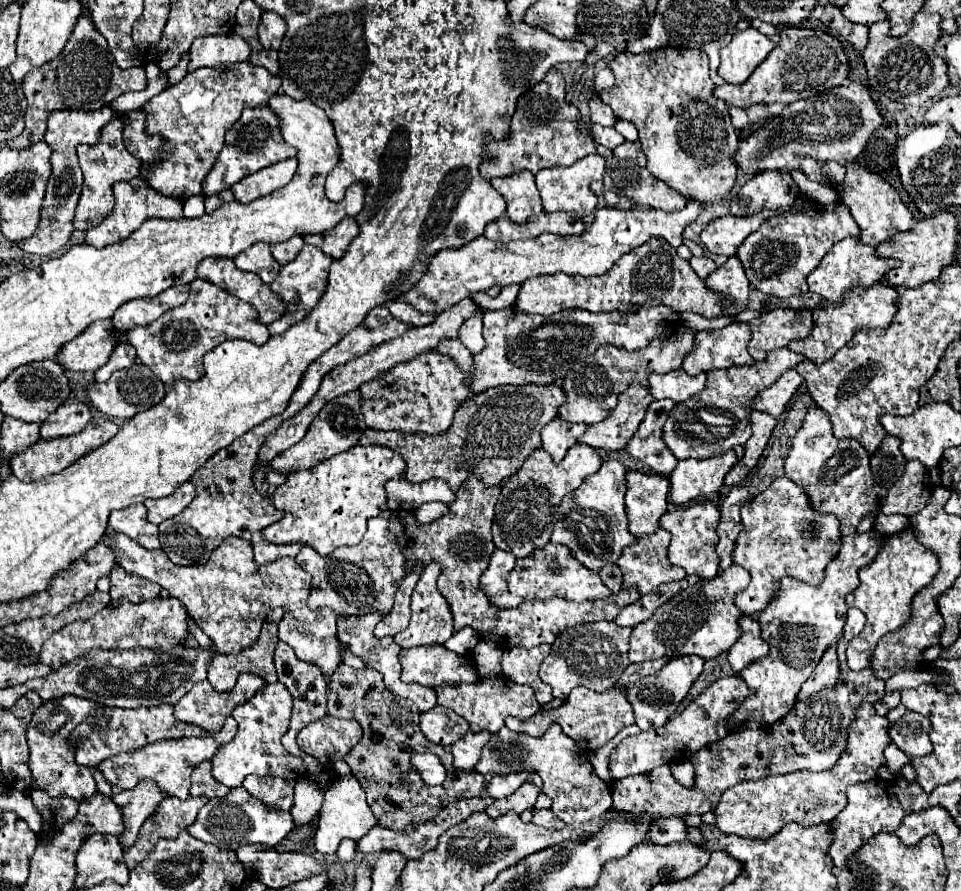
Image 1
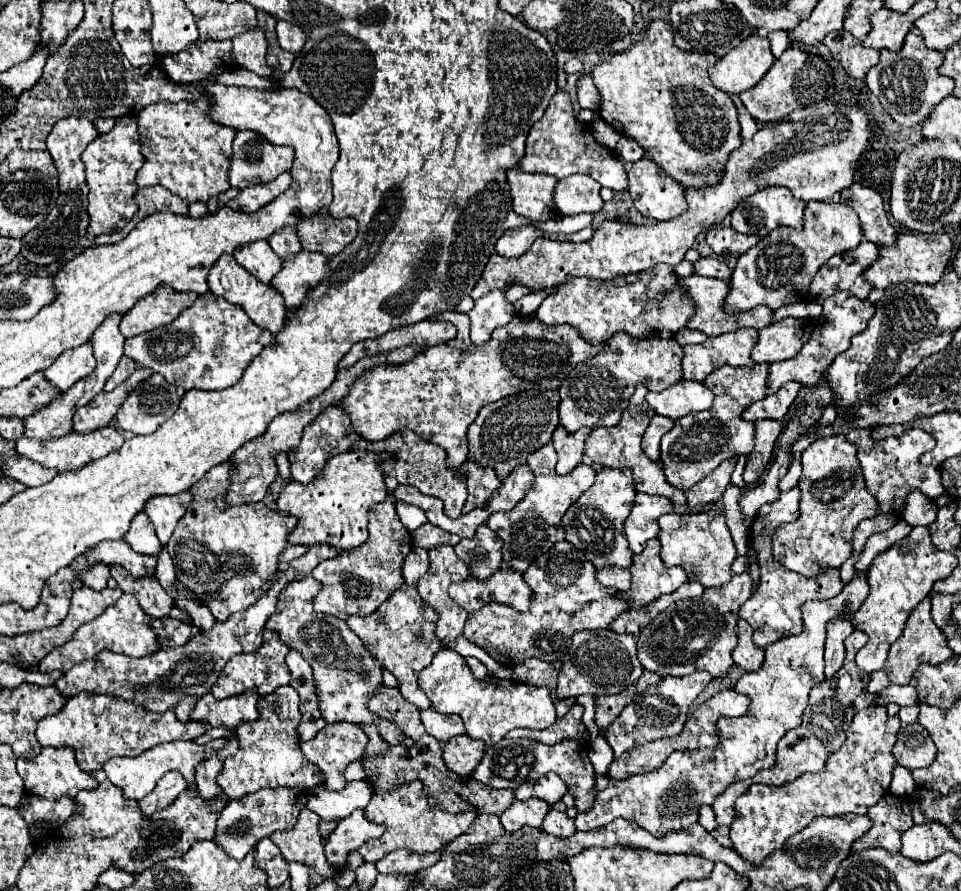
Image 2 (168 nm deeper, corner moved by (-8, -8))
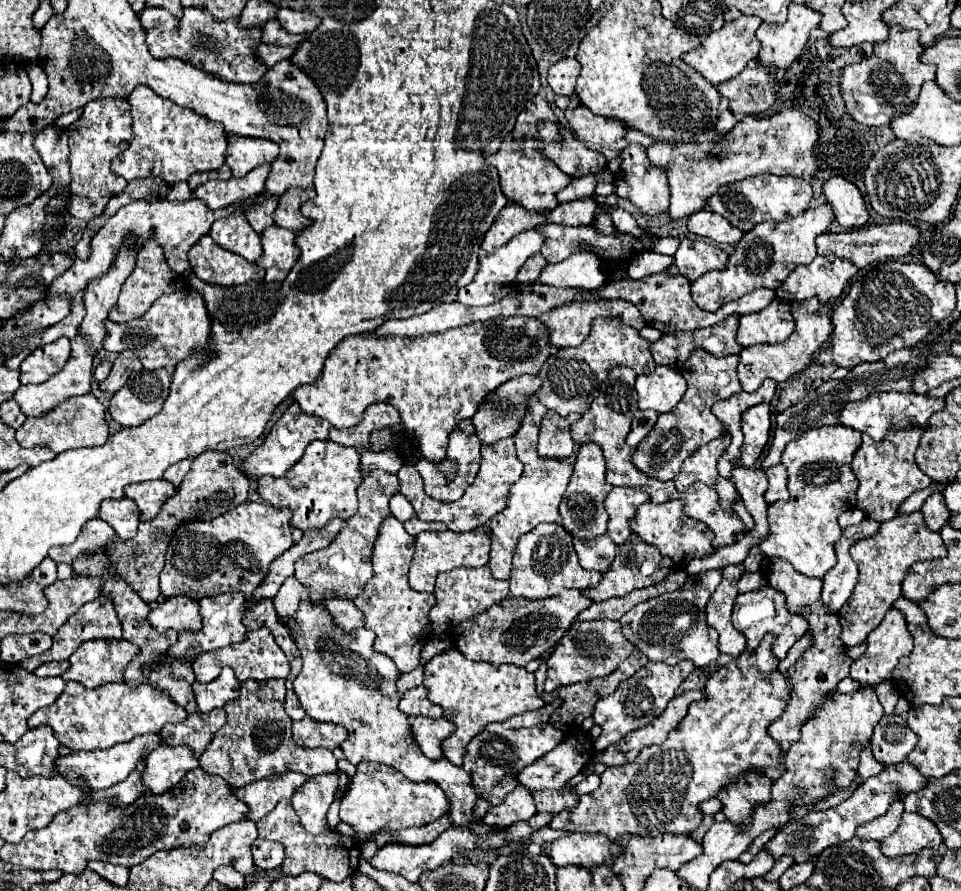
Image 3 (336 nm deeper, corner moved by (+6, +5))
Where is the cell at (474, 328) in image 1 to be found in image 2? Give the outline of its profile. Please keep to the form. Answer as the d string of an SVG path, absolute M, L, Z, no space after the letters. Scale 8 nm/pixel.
M506 283L498 291L490 291L488 295L476 299L476 305L468 313L470 317L470 339L474 345L486 343L490 339L490 333L512 321L514 317L514 305L506 299L506 289L512 283Z

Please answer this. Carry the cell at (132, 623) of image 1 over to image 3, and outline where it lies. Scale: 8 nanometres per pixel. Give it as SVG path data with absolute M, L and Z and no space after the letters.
M98 596L84 604L52 638L52 648L38 656L40 664L50 660L68 660L84 642L96 638L122 638L122 624L116 616L112 600Z

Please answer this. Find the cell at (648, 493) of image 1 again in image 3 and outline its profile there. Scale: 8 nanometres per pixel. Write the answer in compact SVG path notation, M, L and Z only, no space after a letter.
M616 486L606 496L606 512L610 516L608 520L608 536L614 540L614 544L624 544L632 536L630 520L636 516L636 510L640 504L648 502L648 494L640 488L626 488Z

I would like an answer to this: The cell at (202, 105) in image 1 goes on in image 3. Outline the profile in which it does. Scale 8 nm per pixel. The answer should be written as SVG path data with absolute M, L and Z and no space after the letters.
M136 86L128 102L132 106L134 140L124 154L112 160L114 174L126 180L158 176L166 184L176 184L186 182L196 172L218 170L224 164L226 132L220 122L212 122L188 108L180 108L148 86Z

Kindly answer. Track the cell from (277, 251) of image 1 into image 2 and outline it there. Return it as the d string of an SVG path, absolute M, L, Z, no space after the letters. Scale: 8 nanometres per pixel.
M282 227L282 229L278 229L274 235L268 237L268 243L270 243L272 251L278 257L282 257L282 259L286 255L292 255L292 253L302 251L302 245L298 243L298 235L296 235L294 227Z

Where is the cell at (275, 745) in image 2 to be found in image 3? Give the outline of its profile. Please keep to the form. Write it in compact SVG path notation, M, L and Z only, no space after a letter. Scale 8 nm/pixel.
M280 678L266 680L266 682L256 682L256 680L242 682L240 698L224 706L228 716L226 724L214 734L208 748L198 758L200 768L204 768L208 774L222 776L234 788L288 770L302 772L306 776L336 772L338 770L336 758L330 750L324 748L310 750L294 744L290 734L292 720L284 712L284 694L286 688L284 688L284 680Z

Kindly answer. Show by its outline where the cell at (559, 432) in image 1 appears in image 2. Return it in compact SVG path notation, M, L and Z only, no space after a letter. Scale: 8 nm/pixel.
M562 425L556 427L554 437L552 437L552 443L554 443L556 453L558 453L558 465L556 465L556 473L558 475L566 475L576 465L582 463L582 457L584 457L584 441L586 441L588 433L590 433L588 427L582 427L576 433L568 433Z

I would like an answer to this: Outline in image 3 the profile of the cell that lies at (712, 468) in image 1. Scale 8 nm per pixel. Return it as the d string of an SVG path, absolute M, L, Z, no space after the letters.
M730 436L728 438L718 438L708 442L706 446L700 446L700 450L696 450L696 454L692 454L680 468L678 476L674 478L674 484L680 492L688 490L690 484L694 482L704 482L706 486L714 486L718 472L716 472L716 462L720 458L720 454L728 448L730 444Z

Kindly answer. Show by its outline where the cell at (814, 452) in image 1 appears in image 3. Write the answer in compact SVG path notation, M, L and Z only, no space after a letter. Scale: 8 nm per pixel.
M840 424L822 426L786 446L782 464L788 470L790 498L778 502L776 508L768 508L770 532L758 546L764 556L786 560L794 570L812 578L822 578L836 564L834 544L842 536L838 516L856 506L858 480L850 470L850 462L860 446L860 436L860 432Z

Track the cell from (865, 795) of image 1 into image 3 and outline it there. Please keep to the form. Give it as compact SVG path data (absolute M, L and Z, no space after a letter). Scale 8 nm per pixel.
M902 800L892 802L892 806L888 808L888 812L884 816L874 818L868 824L862 824L856 830L856 836L862 838L862 840L884 840L884 838L888 838L898 828L902 812L904 812Z

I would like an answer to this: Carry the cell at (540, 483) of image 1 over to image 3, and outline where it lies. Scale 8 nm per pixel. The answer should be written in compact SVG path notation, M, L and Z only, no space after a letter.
M534 396L532 402L530 402L530 412L522 420L522 424L518 428L518 434L514 436L516 454L518 454L518 460L524 464L524 472L522 472L520 480L510 488L506 508L500 514L496 514L496 518L492 518L488 522L490 530L492 530L492 546L490 546L488 566L490 566L492 574L494 574L494 578L500 578L500 580L508 580L508 576L510 576L514 548L516 548L516 542L518 542L518 538L522 534L534 530L542 522L560 522L558 504L560 504L562 494L566 492L566 486L568 486L572 470L574 470L568 460L540 458L537 444L544 412L546 412L546 408Z

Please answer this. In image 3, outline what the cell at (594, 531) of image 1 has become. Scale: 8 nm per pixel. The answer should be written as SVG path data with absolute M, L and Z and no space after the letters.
M596 444L580 446L578 456L576 456L576 464L574 464L574 474L572 474L570 484L568 484L564 498L560 502L562 526L574 538L580 538L580 540L596 538L596 536L602 536L606 532L608 514L604 510L604 498L608 496L612 486L608 486L604 472L606 472L606 464L604 464L604 456L602 456L600 446L596 446Z

